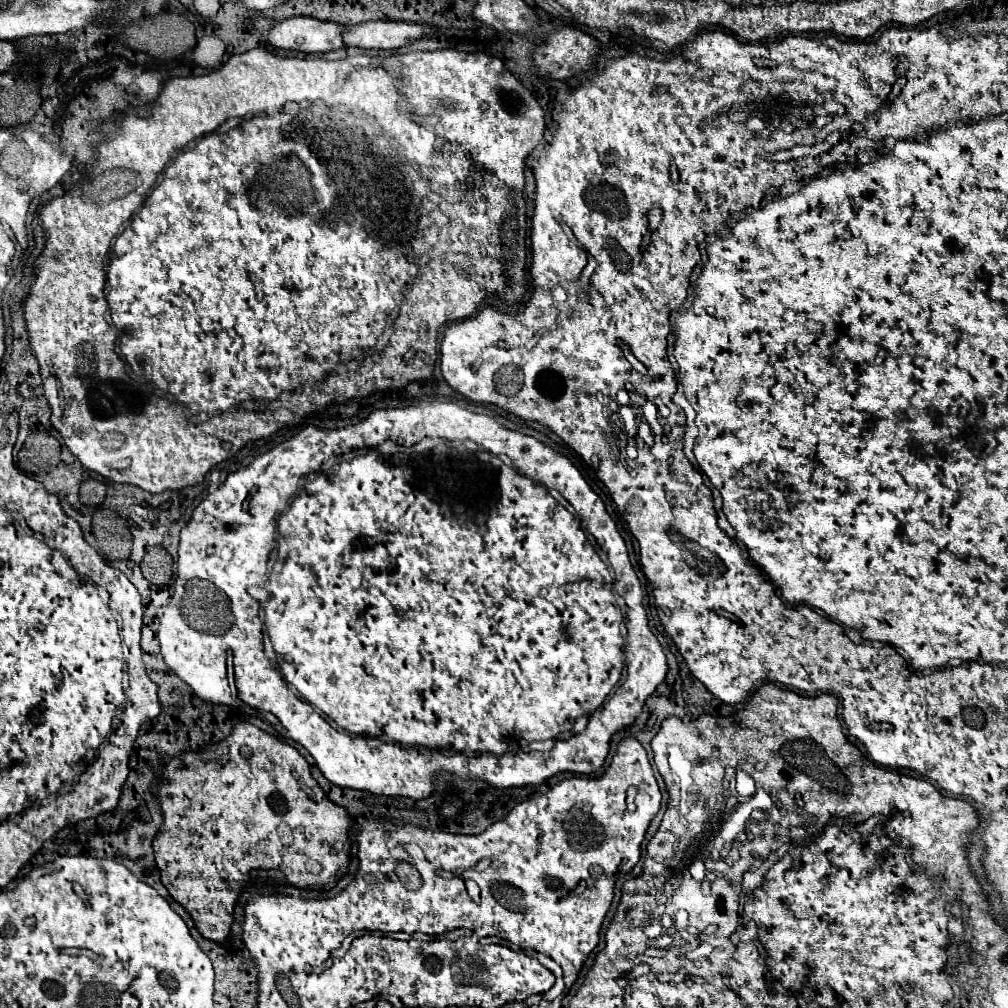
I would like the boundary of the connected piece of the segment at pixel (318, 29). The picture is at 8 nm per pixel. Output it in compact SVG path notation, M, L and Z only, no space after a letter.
M295 16L269 28L265 40L283 50L299 52L329 52L343 46L343 26L333 22L321 22L309 16Z

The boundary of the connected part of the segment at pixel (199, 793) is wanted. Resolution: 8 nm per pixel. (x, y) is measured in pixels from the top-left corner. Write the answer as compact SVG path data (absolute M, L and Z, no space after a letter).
M237 722L233 732L231 732L231 744L221 744L221 748L227 748L231 760L227 764L219 762L219 760L211 760L211 762L203 762L201 754L199 752L185 752L183 756L179 758L165 758L165 772L163 772L163 782L153 788L153 792L157 794L157 798L161 800L161 810L163 810L163 828L161 828L161 834L153 840L153 850L155 850L155 862L157 862L157 868L161 872L161 882L165 884L165 888L169 890L171 898L175 902L179 902L193 918L195 922L195 928L209 940L225 940L229 936L229 930L231 930L231 924L233 924L233 913L238 900L238 894L244 890L246 886L249 886L251 882L251 870L252 868L271 868L279 869L285 878L291 882L291 884L309 884L311 888L319 888L319 890L329 890L333 888L333 878L339 878L347 872L347 866L349 866L349 850L351 850L351 844L349 844L349 836L347 836L347 830L349 830L349 818L347 818L347 810L343 810L341 806L333 804L325 792L321 792L319 784L315 782L315 778L311 776L311 770L309 770L309 764L307 760L289 744L281 742L279 738L263 732L261 728L253 726L251 722Z

